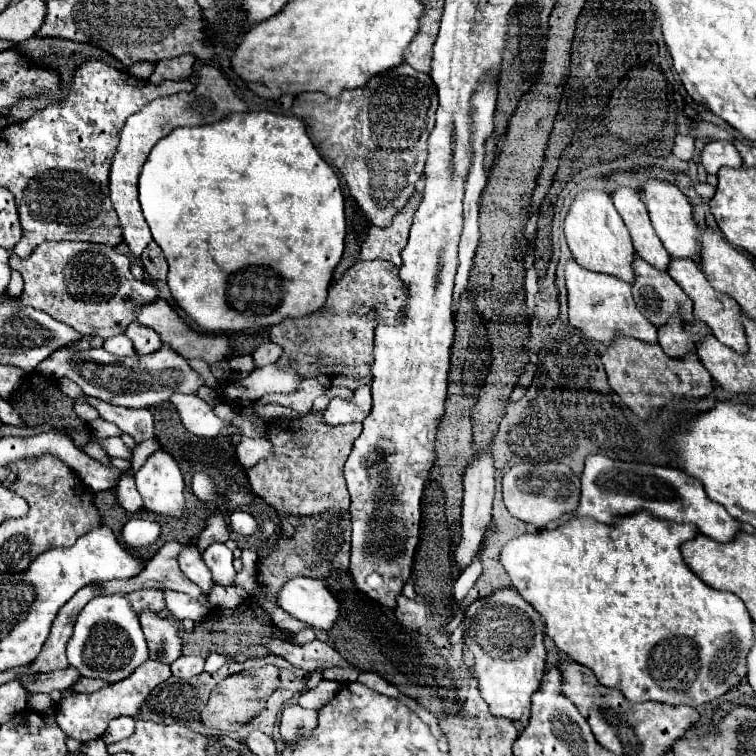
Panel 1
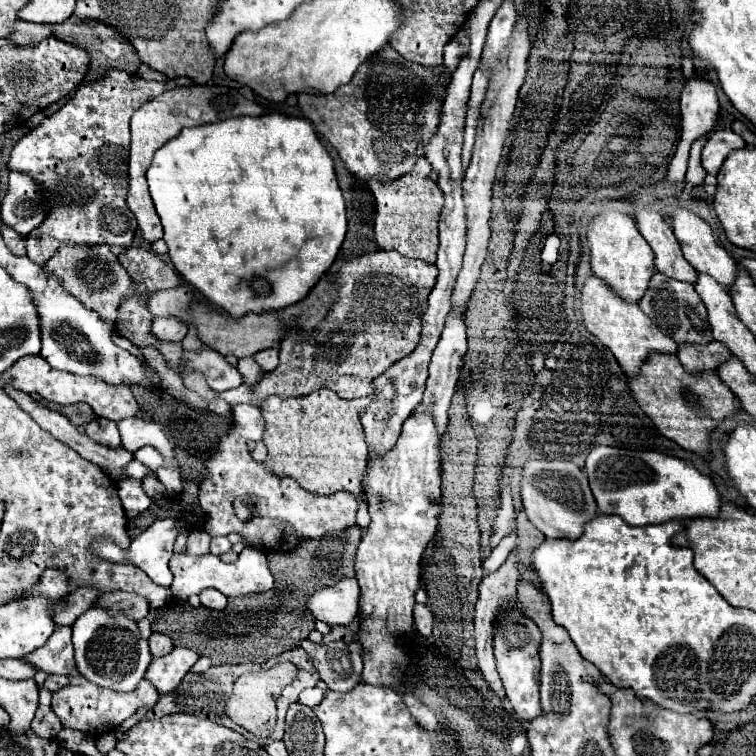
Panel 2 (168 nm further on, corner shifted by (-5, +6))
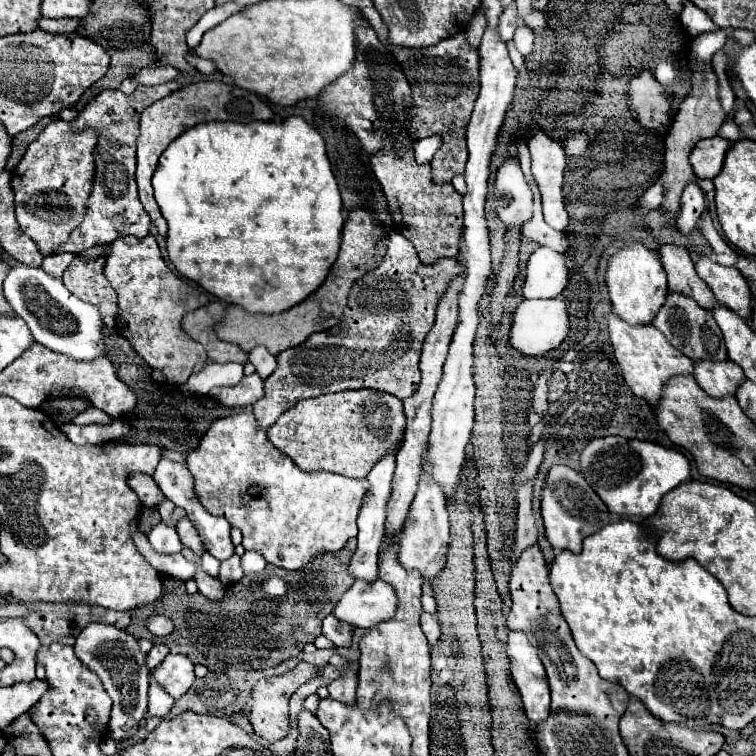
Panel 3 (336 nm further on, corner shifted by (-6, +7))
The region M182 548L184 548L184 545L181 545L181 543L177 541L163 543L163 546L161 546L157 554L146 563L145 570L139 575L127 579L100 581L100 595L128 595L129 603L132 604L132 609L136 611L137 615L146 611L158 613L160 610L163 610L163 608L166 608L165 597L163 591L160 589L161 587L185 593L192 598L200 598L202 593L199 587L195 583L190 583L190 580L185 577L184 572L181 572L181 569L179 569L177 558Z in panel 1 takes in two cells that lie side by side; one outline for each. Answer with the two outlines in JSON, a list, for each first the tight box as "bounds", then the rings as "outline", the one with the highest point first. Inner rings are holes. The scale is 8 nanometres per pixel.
[{"bounds":[100,541,201,598],"outline":[[[177,541],[163,543],[157,554],[146,563],[146,568],[137,576],[113,581],[100,581],[100,595],[130,594],[130,592],[143,589],[165,588],[185,593],[192,598],[200,598],[201,590],[195,583],[185,577],[178,566],[178,554],[181,553],[181,545]]]},{"bounds":[128,589,166,615],"outline":[[[161,589],[136,590],[128,594],[128,599],[137,615],[146,611],[158,613],[166,608],[164,593]]]}]

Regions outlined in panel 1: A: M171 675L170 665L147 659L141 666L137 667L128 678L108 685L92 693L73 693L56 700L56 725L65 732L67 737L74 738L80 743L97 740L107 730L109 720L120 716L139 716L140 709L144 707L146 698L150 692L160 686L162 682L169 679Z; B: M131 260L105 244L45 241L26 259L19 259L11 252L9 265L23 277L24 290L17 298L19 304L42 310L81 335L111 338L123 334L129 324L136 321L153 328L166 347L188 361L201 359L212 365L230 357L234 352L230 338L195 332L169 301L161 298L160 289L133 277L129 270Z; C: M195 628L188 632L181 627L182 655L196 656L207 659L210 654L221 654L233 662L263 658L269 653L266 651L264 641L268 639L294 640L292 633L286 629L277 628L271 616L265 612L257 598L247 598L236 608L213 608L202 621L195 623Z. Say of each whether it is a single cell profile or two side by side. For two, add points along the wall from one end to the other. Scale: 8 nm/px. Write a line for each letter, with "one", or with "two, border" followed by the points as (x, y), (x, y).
A: one
B: two, border (161, 299), (141, 304), (135, 310), (136, 320)
C: one

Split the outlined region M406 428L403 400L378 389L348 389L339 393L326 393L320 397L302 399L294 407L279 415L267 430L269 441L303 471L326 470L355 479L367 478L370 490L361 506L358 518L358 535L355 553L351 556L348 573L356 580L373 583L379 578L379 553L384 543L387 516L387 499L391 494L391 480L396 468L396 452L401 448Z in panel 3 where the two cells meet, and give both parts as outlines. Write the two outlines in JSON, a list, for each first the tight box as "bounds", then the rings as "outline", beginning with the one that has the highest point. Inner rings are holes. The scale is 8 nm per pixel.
[{"bounds":[267,389,406,479],"outline":[[[348,389],[339,393],[326,393],[320,397],[302,399],[294,407],[279,415],[267,430],[269,441],[303,471],[326,470],[341,476],[364,479],[375,464],[388,453],[401,448],[406,428],[403,400],[378,389]]]},{"bounds":[348,452,396,583],"outline":[[[396,452],[388,453],[387,456],[375,464],[375,468],[367,475],[370,483],[370,490],[361,506],[358,518],[358,535],[355,553],[351,556],[351,561],[348,567],[348,573],[356,580],[364,581],[366,583],[373,583],[379,578],[378,563],[379,553],[384,543],[384,528],[387,516],[387,499],[391,494],[391,480],[396,468]]]}]

